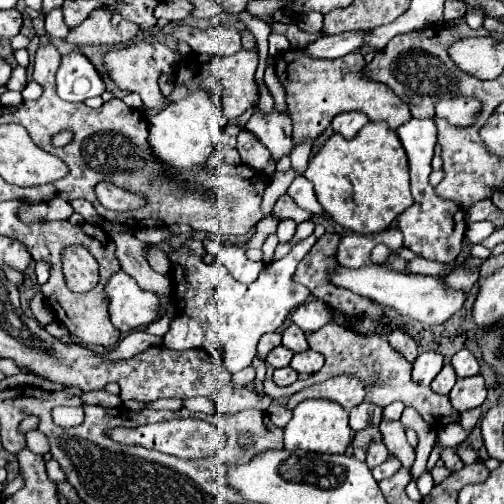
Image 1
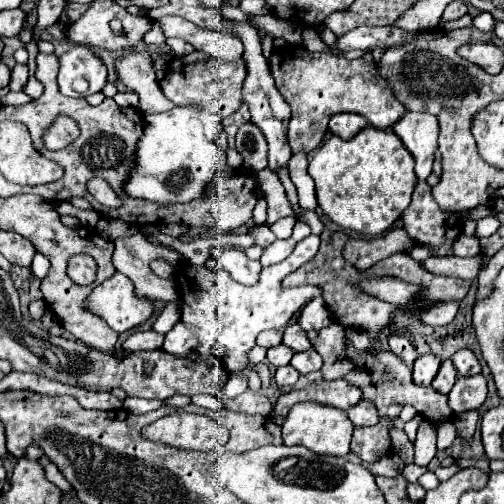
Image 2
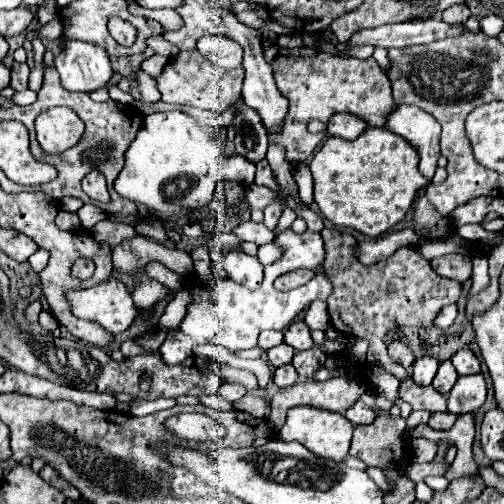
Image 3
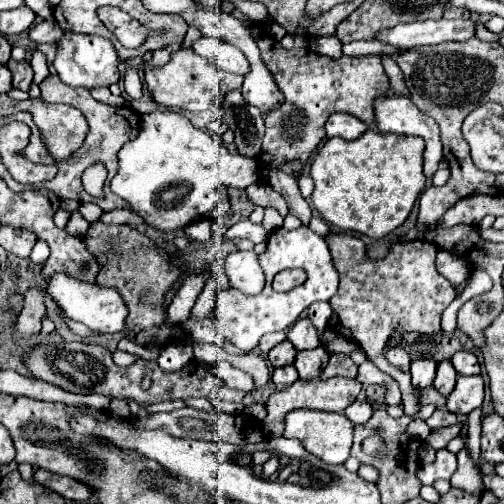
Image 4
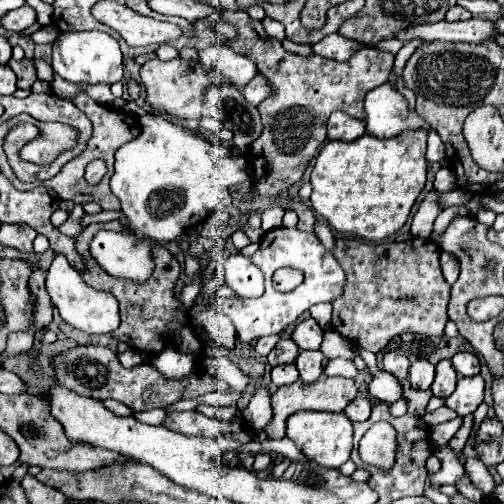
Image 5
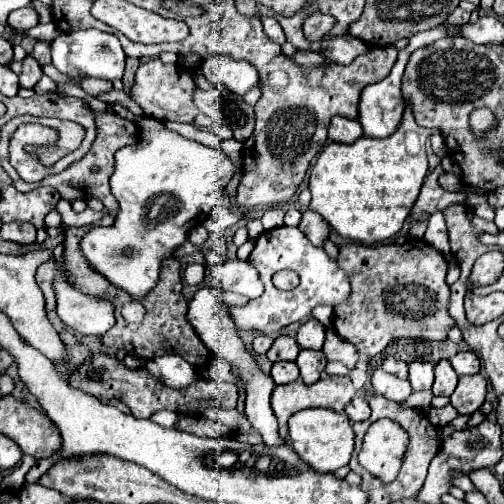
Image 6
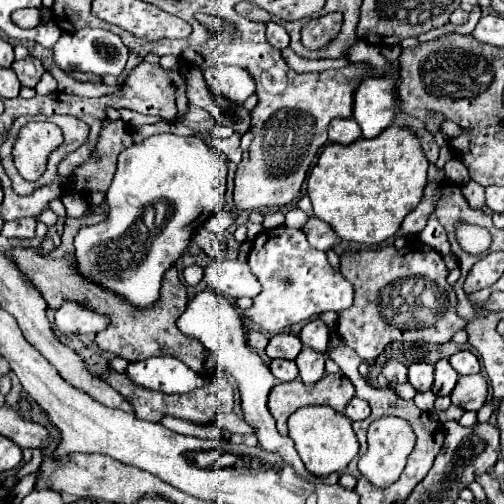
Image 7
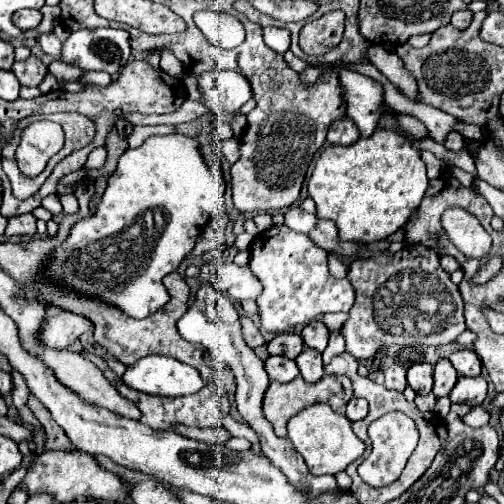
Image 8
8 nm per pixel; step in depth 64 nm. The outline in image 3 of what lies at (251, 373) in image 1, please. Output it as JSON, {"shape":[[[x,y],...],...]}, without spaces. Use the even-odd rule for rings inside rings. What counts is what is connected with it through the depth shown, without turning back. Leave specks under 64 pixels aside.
{"shape":[[[224,384],[222,386],[222,398],[226,398],[228,402],[236,402],[244,396],[244,388],[242,386],[236,386],[236,384]]]}

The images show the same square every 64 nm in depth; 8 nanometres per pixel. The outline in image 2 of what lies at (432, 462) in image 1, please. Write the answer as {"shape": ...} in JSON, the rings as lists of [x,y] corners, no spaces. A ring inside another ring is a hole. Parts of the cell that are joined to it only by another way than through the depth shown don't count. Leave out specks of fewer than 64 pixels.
{"shape":[[[451,421],[444,423],[437,430],[437,449],[444,450],[448,448],[457,437],[458,433],[456,432],[454,423],[451,423]]]}

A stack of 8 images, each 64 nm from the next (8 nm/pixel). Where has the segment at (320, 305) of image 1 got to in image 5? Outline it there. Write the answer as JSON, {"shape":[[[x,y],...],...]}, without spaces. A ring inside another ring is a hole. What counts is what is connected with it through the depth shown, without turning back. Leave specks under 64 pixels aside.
{"shape":[[[316,304],[310,308],[310,316],[322,324],[326,330],[330,326],[330,316],[332,316],[332,304]]]}

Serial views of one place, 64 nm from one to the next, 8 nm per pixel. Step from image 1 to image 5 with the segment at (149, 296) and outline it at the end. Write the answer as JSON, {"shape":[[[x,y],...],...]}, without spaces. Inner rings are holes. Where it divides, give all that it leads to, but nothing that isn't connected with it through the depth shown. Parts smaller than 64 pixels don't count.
{"shape":[[[56,254],[54,262],[48,270],[46,288],[52,296],[56,296],[56,308],[60,312],[62,320],[68,322],[70,326],[74,326],[82,332],[88,332],[88,334],[110,334],[118,328],[118,324],[120,324],[118,302],[108,292],[98,292],[98,290],[86,286],[84,280],[78,276],[78,272],[68,264],[66,256]]]}

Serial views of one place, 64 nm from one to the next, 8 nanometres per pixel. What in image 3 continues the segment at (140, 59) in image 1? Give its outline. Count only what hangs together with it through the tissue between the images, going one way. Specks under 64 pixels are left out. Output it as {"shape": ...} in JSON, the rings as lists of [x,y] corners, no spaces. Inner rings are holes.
{"shape":[[[136,70],[134,76],[138,80],[138,88],[140,88],[140,94],[142,94],[142,100],[144,102],[156,102],[156,100],[160,100],[160,92],[158,92],[152,76],[148,76],[142,70]]]}

